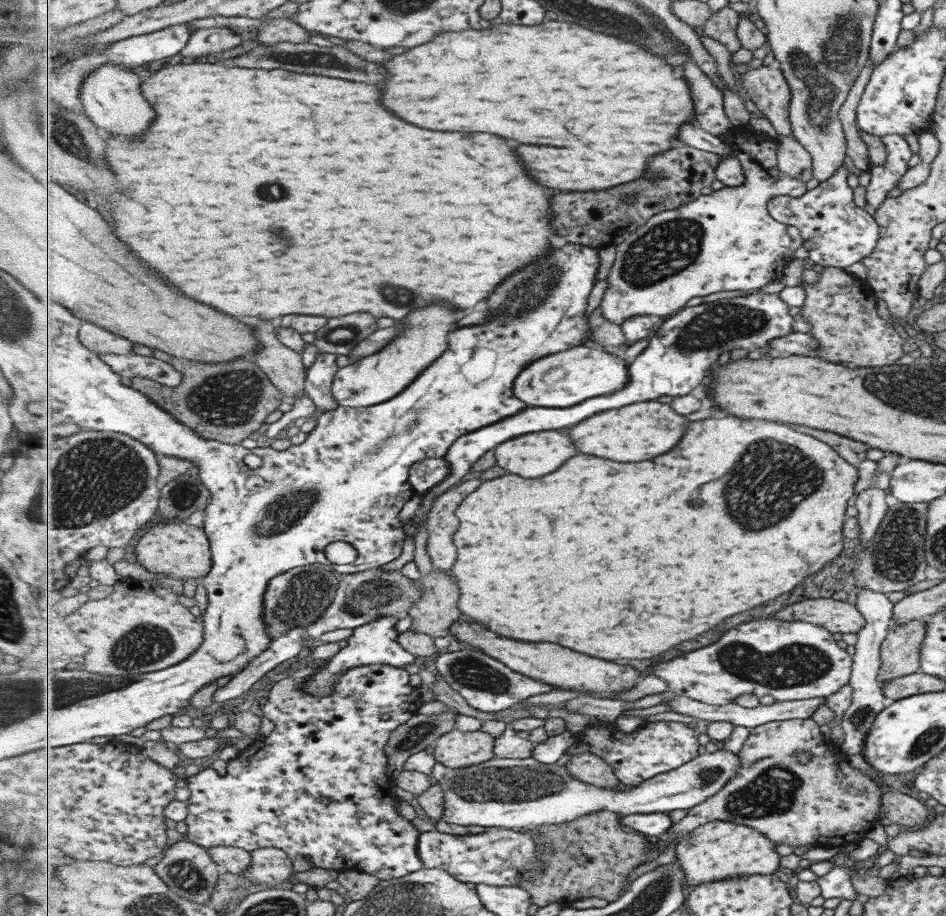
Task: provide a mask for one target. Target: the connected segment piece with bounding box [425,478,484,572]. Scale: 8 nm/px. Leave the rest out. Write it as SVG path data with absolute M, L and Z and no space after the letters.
M479 478L462 482L450 488L445 494L434 498L433 508L428 514L426 530L428 531L427 553L431 558L433 568L449 572L457 560L457 548L453 544L453 536L459 530L459 518L455 514L471 492L484 482Z

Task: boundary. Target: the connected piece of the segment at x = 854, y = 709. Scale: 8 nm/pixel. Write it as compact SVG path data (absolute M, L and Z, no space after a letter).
M857 588L857 598L855 607L864 617L864 626L856 632L856 641L853 645L852 675L848 678L848 683L852 686L852 702L845 710L840 727L843 731L841 740L841 753L843 755L860 755L863 750L863 740L871 728L875 715L882 710L885 697L880 689L880 682L877 682L876 674L879 664L879 649L881 641L885 638L888 624L891 622L892 603L883 594L873 592L869 588Z

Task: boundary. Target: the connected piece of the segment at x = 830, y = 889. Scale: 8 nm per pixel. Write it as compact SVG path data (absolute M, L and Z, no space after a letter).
M858 865L854 867L834 866L824 876L817 877L814 882L818 885L820 895L824 899L855 900L857 893L852 887L849 875L856 870L860 871Z

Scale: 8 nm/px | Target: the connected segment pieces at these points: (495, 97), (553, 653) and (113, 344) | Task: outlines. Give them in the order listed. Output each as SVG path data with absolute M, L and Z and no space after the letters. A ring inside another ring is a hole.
M546 20L535 26L493 24L484 30L469 29L468 31L442 32L430 39L429 42L408 49L405 54L393 55L393 58L385 64L387 70L389 70L389 78L385 80L385 86L383 86L383 104L391 112L395 112L399 118L403 118L411 124L417 124L421 128L441 130L441 132L489 132L489 134L497 134L501 138L519 140L523 146L519 146L517 152L523 158L531 176L541 186L547 186L547 188L553 188L553 190L557 186L557 190L573 190L573 192L602 191L638 179L637 176L641 176L647 168L647 158L655 156L663 150L669 150L675 134L679 132L679 128L685 122L695 118L694 98L686 76L677 78L675 70L673 70L675 66L669 66L665 58L656 54L649 54L647 50L648 48L643 50L637 44L615 38L615 36L591 32L580 24L555 20ZM637 156L641 160L645 158L645 166L635 166Z
M458 620L452 624L450 634L451 639L460 640L464 644L484 650L485 654L500 660L515 672L533 677L535 680L551 683L554 688L560 690L583 690L583 692L588 690L611 696L611 694L631 690L639 678L639 670L624 662L617 664L617 662L595 658L595 656L585 656L581 652L575 652L575 650L559 646L559 644L551 644L551 642L511 640L511 638L505 638L505 636L493 632L491 628L487 628L479 622Z
M85 322L80 329L81 343L89 350L104 352L105 354L131 354L135 350L135 346L131 341L116 333L109 332L105 328Z

